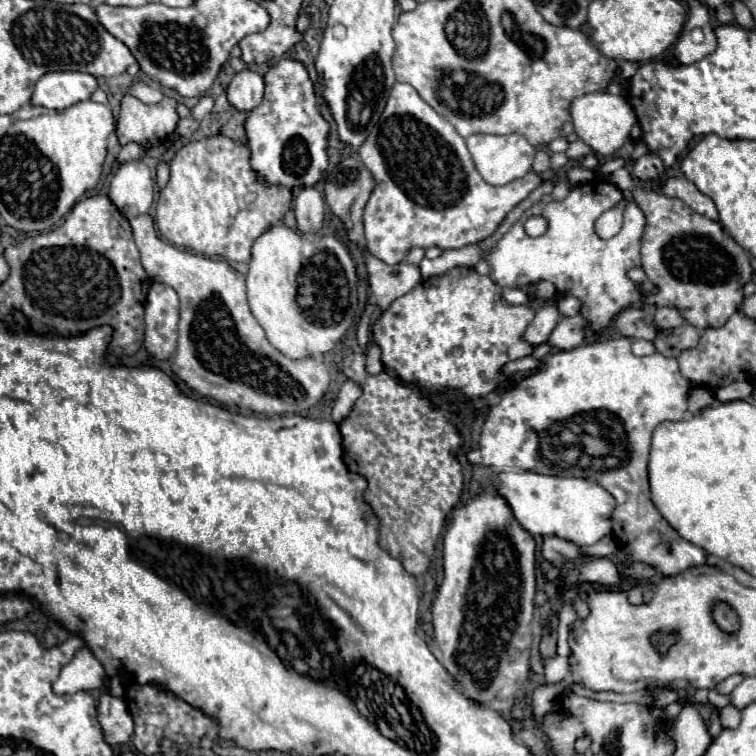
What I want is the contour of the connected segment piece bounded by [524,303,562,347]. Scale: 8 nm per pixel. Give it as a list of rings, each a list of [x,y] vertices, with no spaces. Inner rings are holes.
[[[554,303],[542,305],[542,307],[536,311],[534,321],[528,325],[524,339],[526,339],[528,343],[532,343],[534,347],[546,343],[548,335],[552,333],[552,329],[558,325],[560,319],[562,319],[562,315],[560,315],[560,311],[558,311],[558,307],[556,307]]]

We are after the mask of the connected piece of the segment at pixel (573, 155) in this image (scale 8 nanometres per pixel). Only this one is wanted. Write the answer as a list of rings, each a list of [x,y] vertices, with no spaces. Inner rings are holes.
[[[574,141],[574,143],[570,143],[570,147],[568,147],[568,151],[566,151],[566,155],[568,155],[570,159],[582,159],[582,157],[586,157],[588,153],[592,153],[592,149],[590,149],[584,141]]]

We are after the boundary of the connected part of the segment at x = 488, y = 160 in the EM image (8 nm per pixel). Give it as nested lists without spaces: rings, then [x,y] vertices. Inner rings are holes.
[[[476,133],[466,139],[468,151],[472,155],[472,161],[478,169],[478,173],[488,181],[490,185],[506,185],[514,179],[524,177],[532,169],[532,161],[536,155],[536,149],[526,141],[526,137],[512,133],[512,135],[486,135]]]

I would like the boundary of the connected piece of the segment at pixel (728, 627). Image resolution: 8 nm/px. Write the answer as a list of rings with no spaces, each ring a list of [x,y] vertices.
[[[718,603],[718,605],[714,607],[714,619],[716,619],[716,623],[718,623],[724,631],[736,631],[736,629],[738,629],[738,615],[736,615],[736,611],[734,611],[730,605],[726,605],[726,603]]]

